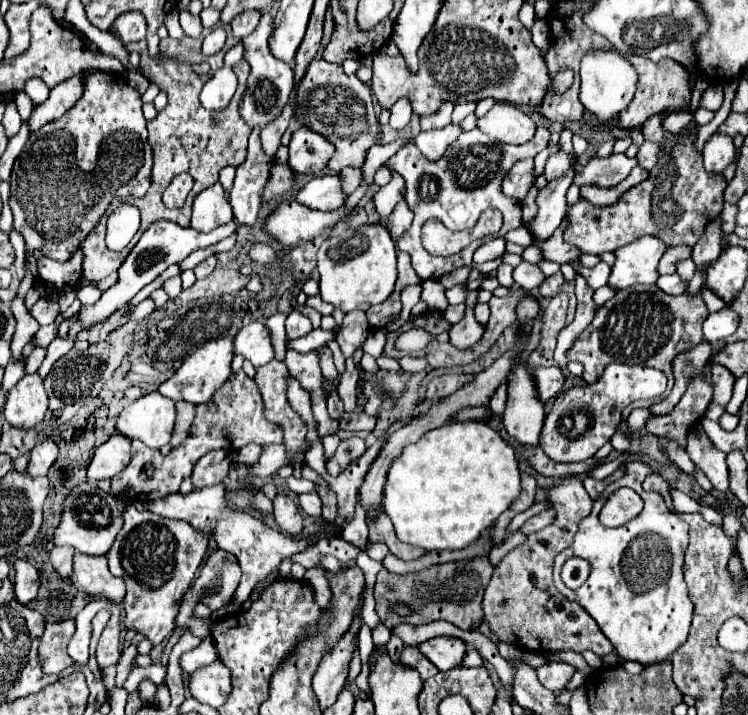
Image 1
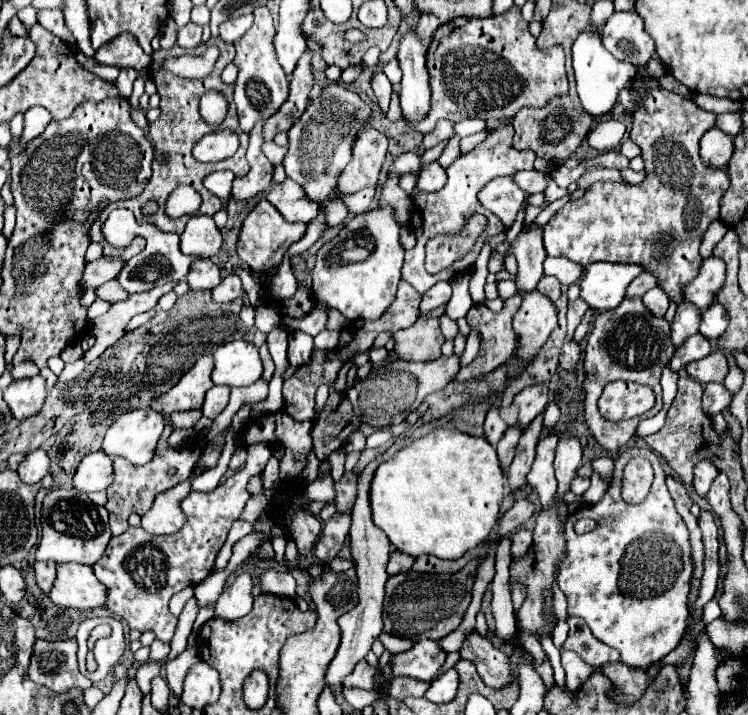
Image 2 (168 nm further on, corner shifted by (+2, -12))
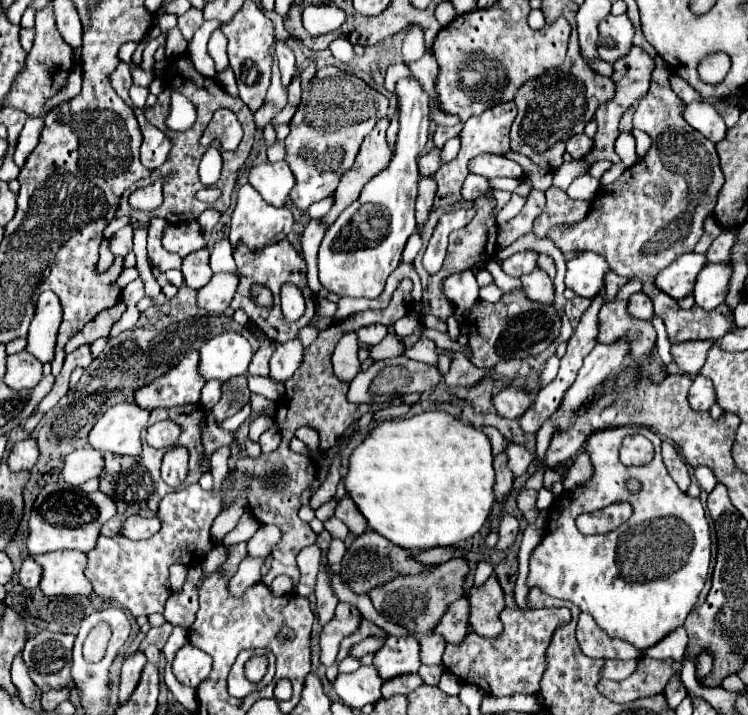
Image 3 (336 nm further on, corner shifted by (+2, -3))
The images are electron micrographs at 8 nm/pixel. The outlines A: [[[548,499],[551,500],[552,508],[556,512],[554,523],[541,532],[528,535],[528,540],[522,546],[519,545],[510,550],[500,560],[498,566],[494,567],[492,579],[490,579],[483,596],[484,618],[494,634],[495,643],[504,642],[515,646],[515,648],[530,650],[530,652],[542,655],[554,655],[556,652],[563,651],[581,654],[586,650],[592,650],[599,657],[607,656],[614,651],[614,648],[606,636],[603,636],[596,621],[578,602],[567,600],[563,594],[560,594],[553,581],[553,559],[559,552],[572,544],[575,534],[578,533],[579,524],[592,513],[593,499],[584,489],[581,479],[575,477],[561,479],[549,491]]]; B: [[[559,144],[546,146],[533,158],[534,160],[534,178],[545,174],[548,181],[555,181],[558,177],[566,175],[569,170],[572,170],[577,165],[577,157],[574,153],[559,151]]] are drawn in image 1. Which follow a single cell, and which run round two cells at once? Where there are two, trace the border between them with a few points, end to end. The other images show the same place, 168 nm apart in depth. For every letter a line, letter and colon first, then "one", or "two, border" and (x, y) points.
A: one
B: two, border (558, 151), (554, 152), (546, 160), (543, 172)

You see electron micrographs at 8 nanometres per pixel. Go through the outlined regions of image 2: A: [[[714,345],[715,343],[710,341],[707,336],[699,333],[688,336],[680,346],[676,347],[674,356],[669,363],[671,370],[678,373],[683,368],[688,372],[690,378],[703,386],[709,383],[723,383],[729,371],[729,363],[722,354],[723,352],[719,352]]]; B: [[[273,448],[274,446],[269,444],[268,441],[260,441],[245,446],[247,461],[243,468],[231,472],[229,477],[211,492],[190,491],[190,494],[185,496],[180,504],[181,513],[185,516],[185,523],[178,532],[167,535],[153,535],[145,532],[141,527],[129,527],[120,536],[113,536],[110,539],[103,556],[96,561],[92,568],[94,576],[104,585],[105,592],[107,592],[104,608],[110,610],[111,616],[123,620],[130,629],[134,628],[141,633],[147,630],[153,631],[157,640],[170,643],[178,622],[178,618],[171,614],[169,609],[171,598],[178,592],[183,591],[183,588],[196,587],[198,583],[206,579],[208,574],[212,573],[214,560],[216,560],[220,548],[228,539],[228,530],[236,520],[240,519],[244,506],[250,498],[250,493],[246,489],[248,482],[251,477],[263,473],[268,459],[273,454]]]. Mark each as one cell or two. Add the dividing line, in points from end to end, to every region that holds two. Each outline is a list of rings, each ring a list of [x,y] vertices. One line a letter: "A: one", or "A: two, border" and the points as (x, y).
A: two, border (714, 347), (705, 356), (689, 361), (684, 368)
B: one

